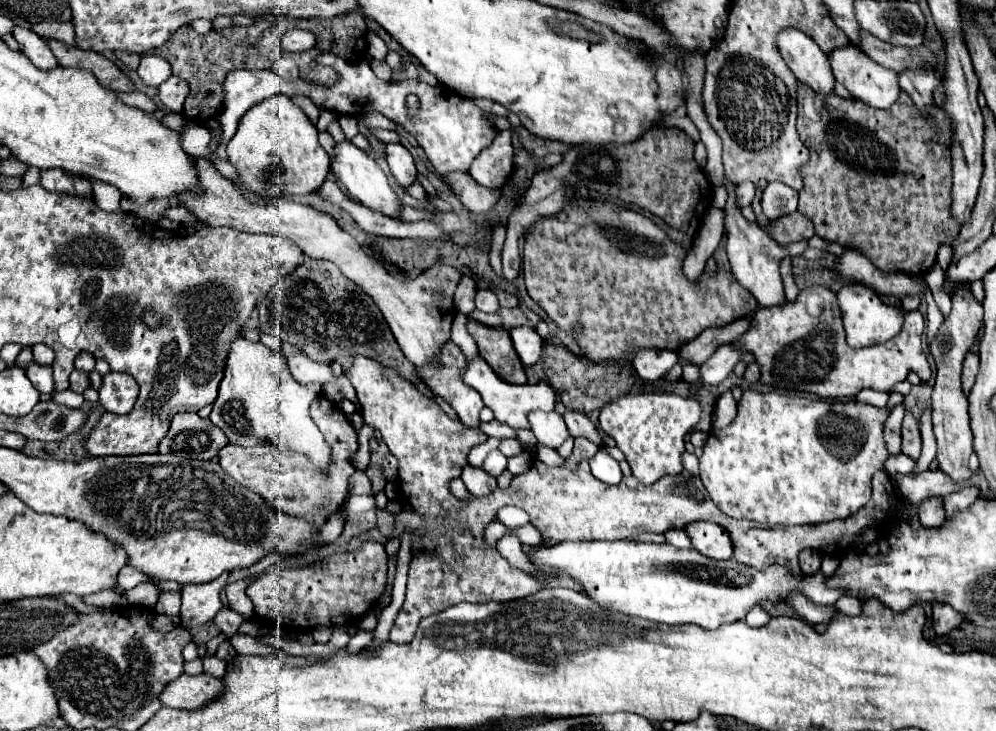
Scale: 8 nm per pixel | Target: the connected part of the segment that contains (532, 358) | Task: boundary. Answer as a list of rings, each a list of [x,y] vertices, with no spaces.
[[[517,326],[517,328],[509,330],[509,334],[511,334],[513,346],[515,346],[521,362],[525,366],[533,366],[543,352],[543,340],[537,334],[537,330],[531,326]]]

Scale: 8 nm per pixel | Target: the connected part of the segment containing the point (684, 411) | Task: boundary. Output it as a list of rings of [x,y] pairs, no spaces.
[[[635,394],[607,404],[601,410],[599,422],[603,432],[609,434],[617,442],[617,448],[625,454],[633,476],[643,484],[653,484],[665,474],[677,474],[683,470],[683,438],[695,428],[699,414],[701,406],[691,398],[681,398],[677,394]]]

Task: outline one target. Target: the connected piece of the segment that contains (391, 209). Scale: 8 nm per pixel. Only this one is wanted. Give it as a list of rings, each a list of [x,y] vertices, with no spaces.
[[[343,140],[337,144],[335,148],[337,156],[335,156],[335,162],[333,162],[333,174],[345,184],[345,188],[349,190],[349,194],[359,200],[363,206],[375,210],[375,212],[381,212],[393,220],[399,220],[401,218],[401,200],[395,196],[395,192],[391,190],[383,170],[379,168],[379,164],[375,162],[375,158],[371,158],[367,152],[363,152],[361,148],[357,148],[353,142],[349,140]]]

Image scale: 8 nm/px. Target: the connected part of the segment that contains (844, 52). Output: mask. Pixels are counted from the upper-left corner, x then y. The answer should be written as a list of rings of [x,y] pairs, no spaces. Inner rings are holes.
[[[851,44],[849,46],[843,46],[843,48],[837,48],[833,52],[827,54],[829,58],[829,64],[833,68],[833,76],[837,82],[841,82],[855,100],[861,100],[873,108],[891,108],[891,104],[899,98],[899,84],[897,84],[897,72],[889,70],[889,68],[883,68],[881,64],[873,62],[871,58],[867,58],[859,48],[853,48]]]

